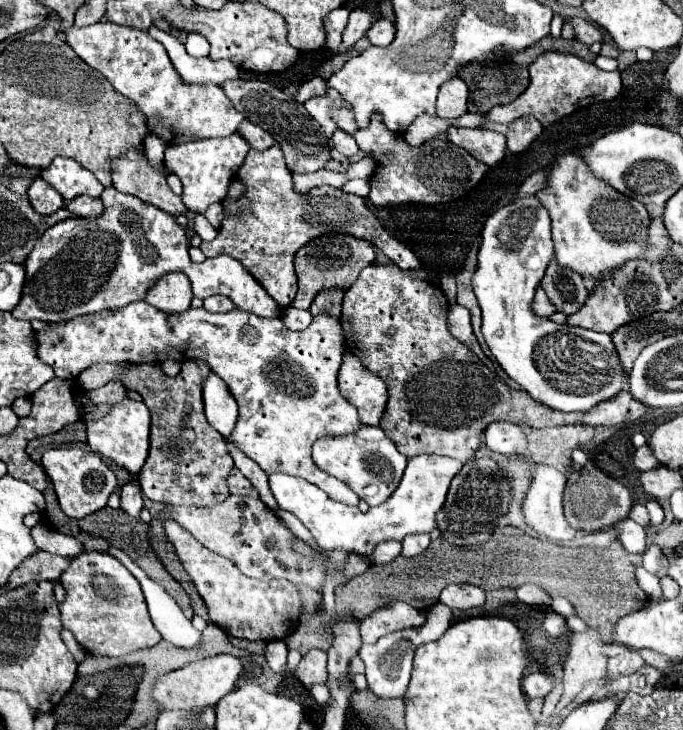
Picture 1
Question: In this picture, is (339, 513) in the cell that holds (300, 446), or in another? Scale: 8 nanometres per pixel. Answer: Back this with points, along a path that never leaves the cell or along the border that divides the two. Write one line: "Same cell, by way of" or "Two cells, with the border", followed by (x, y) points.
Two cells, with the border (268, 475), (283, 473), (304, 478), (307, 482), (318, 486), (333, 500), (357, 507)

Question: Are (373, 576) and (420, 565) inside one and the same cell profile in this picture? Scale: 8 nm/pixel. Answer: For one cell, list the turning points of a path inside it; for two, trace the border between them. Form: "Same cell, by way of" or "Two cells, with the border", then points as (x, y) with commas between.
Same cell, by way of (380, 582)

